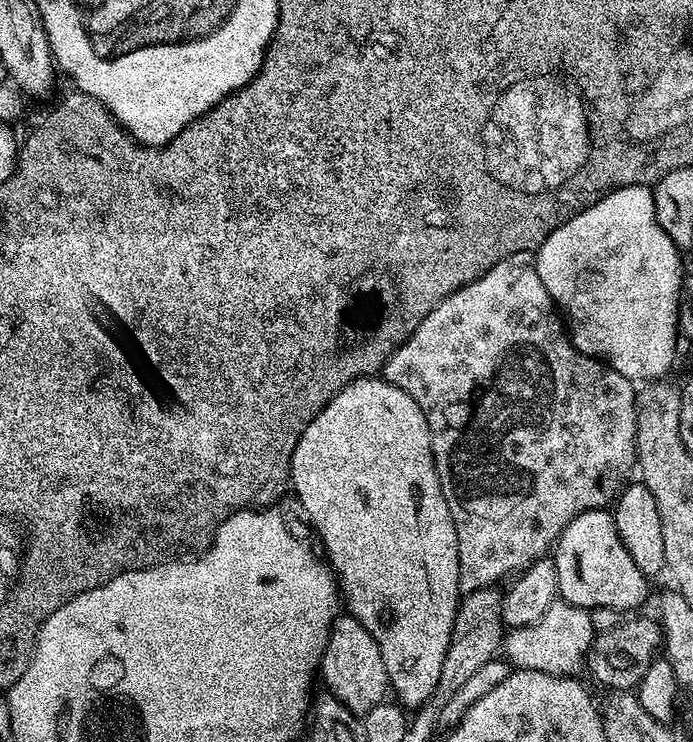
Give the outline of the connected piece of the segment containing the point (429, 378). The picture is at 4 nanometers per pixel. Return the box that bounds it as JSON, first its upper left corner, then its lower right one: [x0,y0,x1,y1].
[382,252,638,594]

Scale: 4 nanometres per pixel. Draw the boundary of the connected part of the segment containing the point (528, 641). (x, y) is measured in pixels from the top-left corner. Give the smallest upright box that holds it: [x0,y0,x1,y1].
[502,602,593,676]

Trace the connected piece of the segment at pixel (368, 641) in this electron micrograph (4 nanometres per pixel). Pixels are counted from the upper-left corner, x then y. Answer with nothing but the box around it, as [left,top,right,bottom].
[320,612,390,716]

